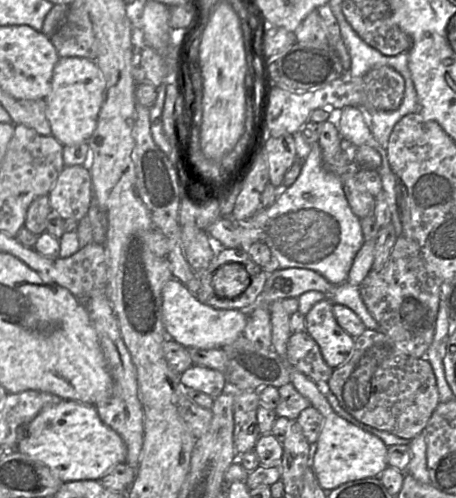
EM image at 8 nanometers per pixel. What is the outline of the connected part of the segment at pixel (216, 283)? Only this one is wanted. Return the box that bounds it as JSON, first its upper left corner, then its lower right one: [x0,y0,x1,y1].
[212,262,251,299]

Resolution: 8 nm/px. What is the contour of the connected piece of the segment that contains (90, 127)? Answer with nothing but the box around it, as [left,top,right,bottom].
[45,58,105,146]

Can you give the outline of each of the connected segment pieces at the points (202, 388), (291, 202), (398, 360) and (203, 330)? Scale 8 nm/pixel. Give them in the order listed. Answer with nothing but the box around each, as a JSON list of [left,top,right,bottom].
[[181,365,227,398],[240,142,365,286],[328,328,440,439],[162,277,248,348]]

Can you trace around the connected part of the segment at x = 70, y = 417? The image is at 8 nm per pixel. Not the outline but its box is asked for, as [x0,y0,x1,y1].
[14,400,127,482]

